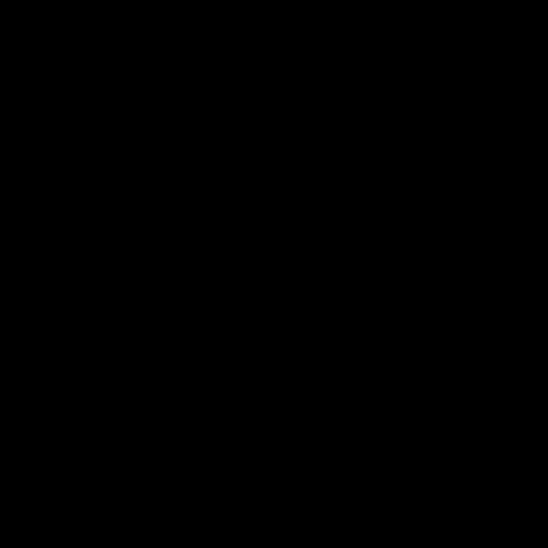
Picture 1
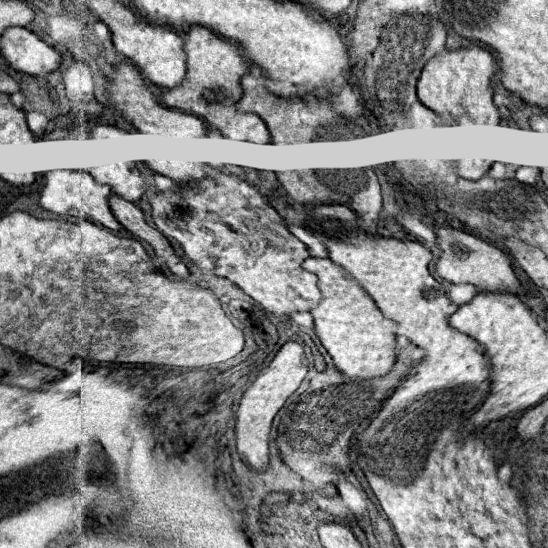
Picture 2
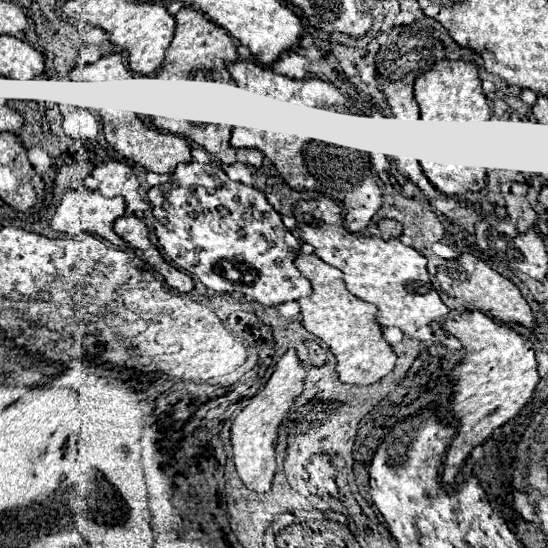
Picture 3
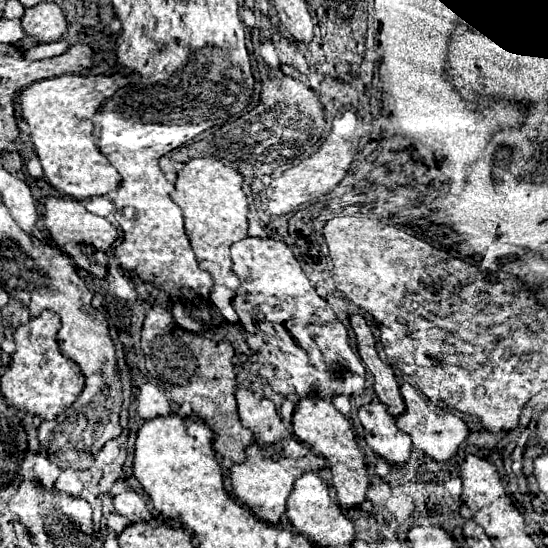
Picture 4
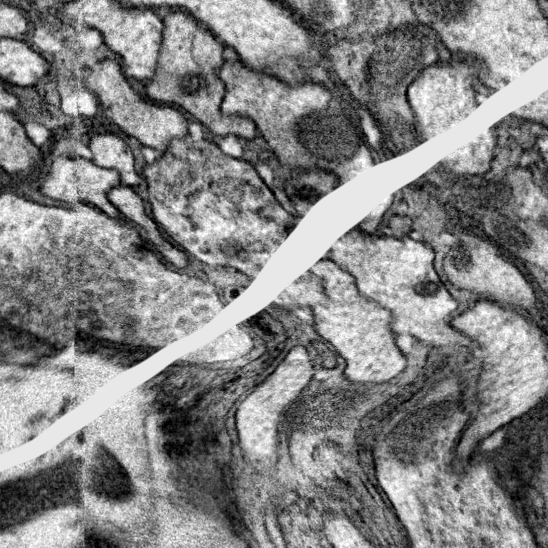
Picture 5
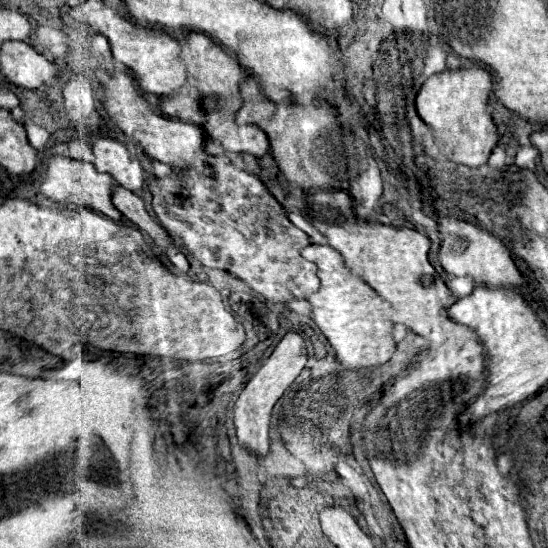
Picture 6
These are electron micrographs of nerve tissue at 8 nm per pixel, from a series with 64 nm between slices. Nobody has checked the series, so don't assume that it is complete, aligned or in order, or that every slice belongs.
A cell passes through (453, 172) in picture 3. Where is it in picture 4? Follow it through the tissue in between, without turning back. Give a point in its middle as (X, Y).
(41, 381)

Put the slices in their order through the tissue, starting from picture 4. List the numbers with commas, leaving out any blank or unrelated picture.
4, 2, 6, 5, 3

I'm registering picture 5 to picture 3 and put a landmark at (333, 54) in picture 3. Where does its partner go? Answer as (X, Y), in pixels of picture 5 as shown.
(325, 56)

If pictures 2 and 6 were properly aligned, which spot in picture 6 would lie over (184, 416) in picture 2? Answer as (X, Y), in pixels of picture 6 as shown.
(184, 408)

